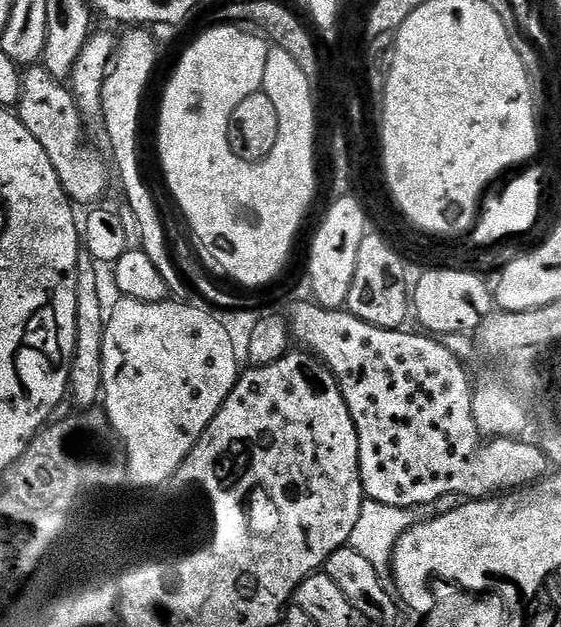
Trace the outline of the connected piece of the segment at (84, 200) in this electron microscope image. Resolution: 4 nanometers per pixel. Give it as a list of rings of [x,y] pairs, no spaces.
[[[42,64],[24,68],[22,74],[21,95],[17,106],[17,116],[21,123],[25,123],[29,135],[33,135],[33,139],[45,147],[45,155],[49,155],[49,163],[53,163],[61,179],[61,187],[72,202],[86,207],[102,202],[99,200],[106,195],[107,184],[113,181],[113,177],[107,174],[104,154],[89,144],[85,118],[70,88],[64,82],[53,79],[53,75],[49,75]]]

